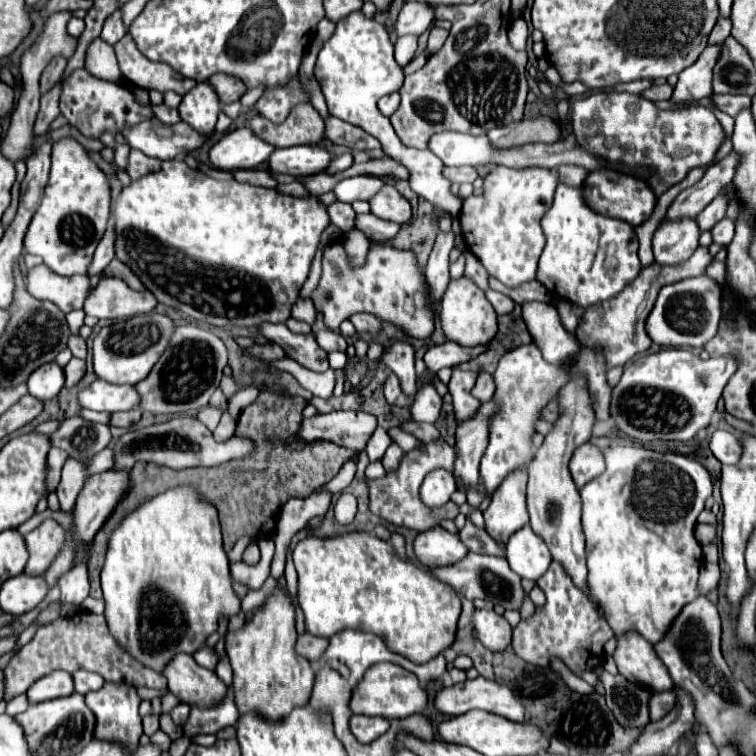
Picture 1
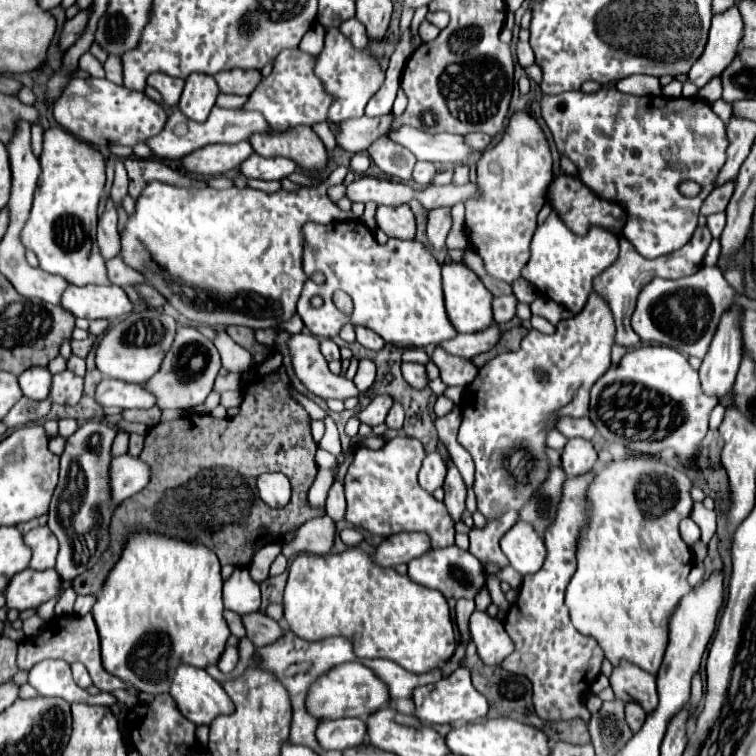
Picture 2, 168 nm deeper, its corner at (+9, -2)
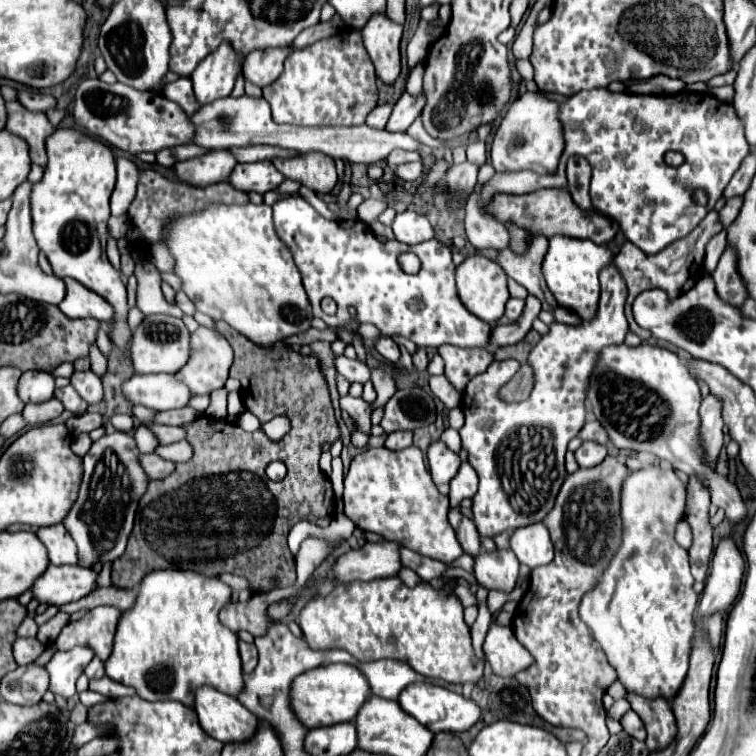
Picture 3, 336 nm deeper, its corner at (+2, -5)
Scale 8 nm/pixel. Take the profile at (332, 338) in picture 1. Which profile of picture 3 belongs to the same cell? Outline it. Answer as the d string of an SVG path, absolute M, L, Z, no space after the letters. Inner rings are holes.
M337 355L337 357L335 357L335 367L337 367L337 371L339 371L345 379L349 379L351 383L353 383L353 381L365 383L365 381L369 381L369 377L371 377L369 367L367 367L363 361L359 361L359 359L347 359L345 355Z

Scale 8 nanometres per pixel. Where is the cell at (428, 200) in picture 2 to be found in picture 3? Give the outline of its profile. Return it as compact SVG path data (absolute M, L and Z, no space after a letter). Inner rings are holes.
M591 89L589 93L577 93L577 97L569 97L559 105L559 121L563 125L565 151L559 161L559 169L553 177L537 175L529 171L521 173L495 173L481 191L481 199L489 201L497 193L505 195L523 195L533 193L543 187L567 187L565 163L573 155L581 155L589 161L593 169L591 177L591 201L593 209L605 213L619 221L625 237L637 245L647 255L655 255L665 249L675 239L689 235L701 219L715 207L721 197L727 181L733 177L741 161L749 153L749 145L745 141L745 133L741 129L741 121L733 113L733 105L719 101L711 93L689 93L681 91L677 95L631 95L631 93L611 93L609 89ZM667 151L679 151L685 157L685 163L679 167L665 165L663 157ZM691 187L705 189L709 195L709 203L705 207L695 205L691 199Z

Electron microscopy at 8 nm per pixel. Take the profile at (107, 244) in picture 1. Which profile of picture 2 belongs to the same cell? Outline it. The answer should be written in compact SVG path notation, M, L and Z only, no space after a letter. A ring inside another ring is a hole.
M108 198L106 210L98 222L98 246L100 246L104 260L110 260L114 256L118 256L118 252L120 252L120 242L118 242L120 236L116 230L116 222L118 222L118 212L116 212L112 198Z

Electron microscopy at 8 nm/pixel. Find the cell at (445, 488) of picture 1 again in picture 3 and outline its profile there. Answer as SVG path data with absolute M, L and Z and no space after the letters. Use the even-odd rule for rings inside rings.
M441 441L431 443L431 447L427 451L427 459L429 459L429 473L431 473L435 485L449 483L457 475L457 469L461 465L459 455L449 451Z

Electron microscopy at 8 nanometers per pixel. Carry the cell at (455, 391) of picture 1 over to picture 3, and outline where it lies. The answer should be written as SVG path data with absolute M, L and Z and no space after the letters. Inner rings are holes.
M441 345L439 355L445 361L445 377L457 391L463 391L465 385L493 363L493 355L485 349L457 349L453 345Z

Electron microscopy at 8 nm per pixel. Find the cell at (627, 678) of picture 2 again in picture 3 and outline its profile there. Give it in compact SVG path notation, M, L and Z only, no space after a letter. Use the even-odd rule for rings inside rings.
M627 691L625 699L631 703L631 709L643 719L647 729L647 747L649 751L659 751L669 745L669 741L675 737L675 717L671 711L671 705L665 697L645 699L633 691Z

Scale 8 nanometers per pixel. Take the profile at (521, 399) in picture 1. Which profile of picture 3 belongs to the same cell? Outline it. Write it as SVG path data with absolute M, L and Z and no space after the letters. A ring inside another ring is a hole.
M615 265L599 273L601 299L593 321L581 325L553 323L549 333L531 349L527 363L535 369L535 389L527 401L507 403L499 399L499 389L511 381L521 363L515 359L493 361L489 369L465 387L461 407L465 425L459 431L467 459L479 475L479 491L473 497L473 521L479 535L515 531L519 527L543 521L555 503L561 483L567 477L565 451L567 443L577 437L585 425L585 399L589 379L599 363L599 353L607 345L621 345L627 335L623 305L627 299L625 283Z

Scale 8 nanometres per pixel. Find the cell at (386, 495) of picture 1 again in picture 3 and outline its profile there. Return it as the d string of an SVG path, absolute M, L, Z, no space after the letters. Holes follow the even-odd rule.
M415 445L405 447L401 451L391 451L387 447L381 447L381 449L367 449L359 453L351 461L349 473L345 475L343 503L345 503L345 515L363 531L377 533L389 541L401 541L405 547L427 557L437 557L439 561L455 561L457 557L463 555L463 547L453 527L447 521L449 497L441 495L433 485L429 469L425 465L425 457L421 449Z

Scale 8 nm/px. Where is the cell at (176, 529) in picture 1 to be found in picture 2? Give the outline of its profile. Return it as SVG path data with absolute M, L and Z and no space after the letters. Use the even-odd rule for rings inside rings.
M134 530L92 608L102 640L102 666L108 674L136 686L138 692L154 696L164 694L170 690L172 674L180 664L190 664L196 668L218 664L222 650L226 648L226 640L230 638L222 610L220 562L212 550L200 544L166 538L162 534Z

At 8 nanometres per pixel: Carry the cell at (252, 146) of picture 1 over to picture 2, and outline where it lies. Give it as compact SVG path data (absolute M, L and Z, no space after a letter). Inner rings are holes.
M250 142L210 144L210 146L204 146L202 150L188 154L182 160L182 166L194 174L216 176L216 174L224 174L228 170L238 168L252 152L254 150L252 150Z

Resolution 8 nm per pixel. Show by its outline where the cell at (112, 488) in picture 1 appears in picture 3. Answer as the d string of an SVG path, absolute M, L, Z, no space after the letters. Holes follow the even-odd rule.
M155 453L139 455L139 465L141 465L141 469L145 471L145 475L147 475L149 481L165 479L165 477L167 477L169 473L173 473L173 469L175 469L175 463L173 463L173 461L165 461L165 459L161 459L159 455L155 455Z

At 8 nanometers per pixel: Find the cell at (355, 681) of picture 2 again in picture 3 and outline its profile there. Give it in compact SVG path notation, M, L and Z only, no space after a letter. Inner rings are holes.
M347 663L311 669L309 673L303 673L301 677L297 677L297 681L293 681L293 709L297 709L297 717L301 717L301 723L309 729L353 721L369 697L371 687L365 675L355 665Z

